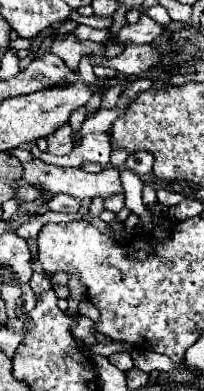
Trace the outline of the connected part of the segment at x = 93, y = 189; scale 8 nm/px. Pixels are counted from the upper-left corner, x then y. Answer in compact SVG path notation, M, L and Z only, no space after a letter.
M32 160L32 162L24 164L24 174L22 174L20 186L24 186L24 184L36 184L44 192L50 192L50 194L64 192L64 194L70 194L70 196L74 196L78 200L88 200L88 202L94 200L96 196L106 200L106 198L110 198L114 194L124 194L124 188L120 184L120 172L116 168L102 170L100 174L88 174L82 168L58 168L58 166L44 164L42 160Z

